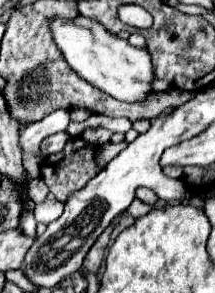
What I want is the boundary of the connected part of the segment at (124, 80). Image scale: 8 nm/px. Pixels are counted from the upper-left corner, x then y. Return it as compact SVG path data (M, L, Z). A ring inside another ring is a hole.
M57 16L49 20L49 28L67 64L95 88L101 88L109 96L125 102L145 100L145 96L151 92L153 66L147 50L133 48L127 40L111 34L101 22L87 16L77 16L73 20Z

